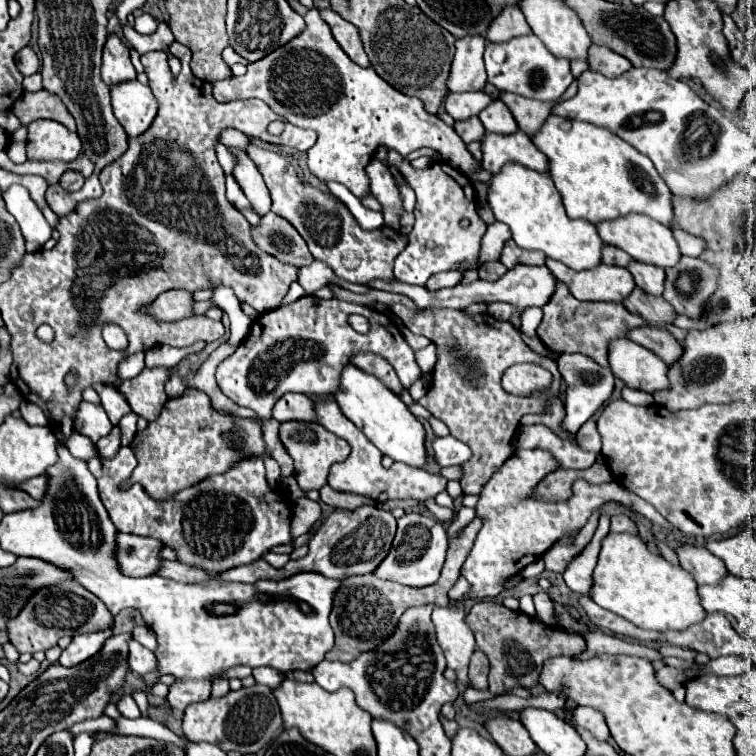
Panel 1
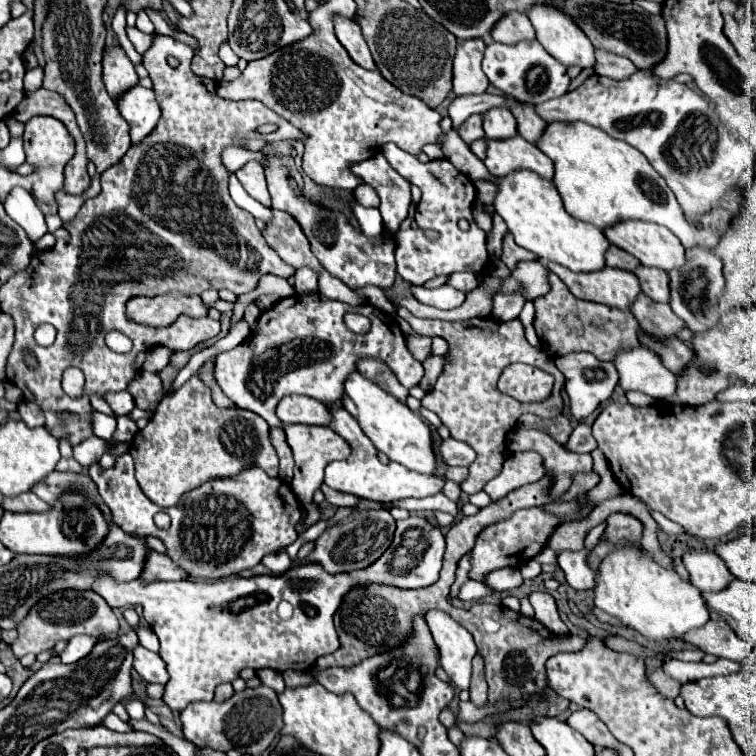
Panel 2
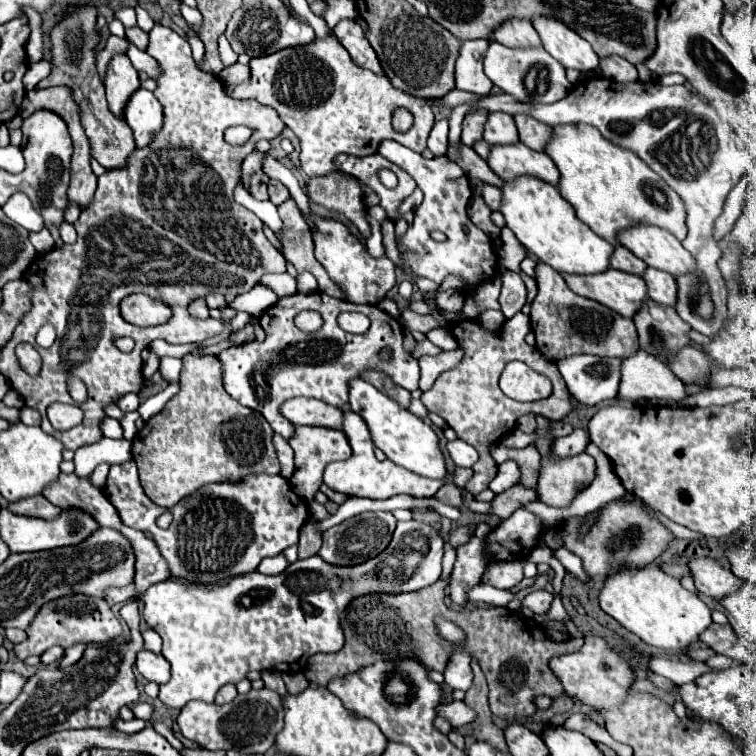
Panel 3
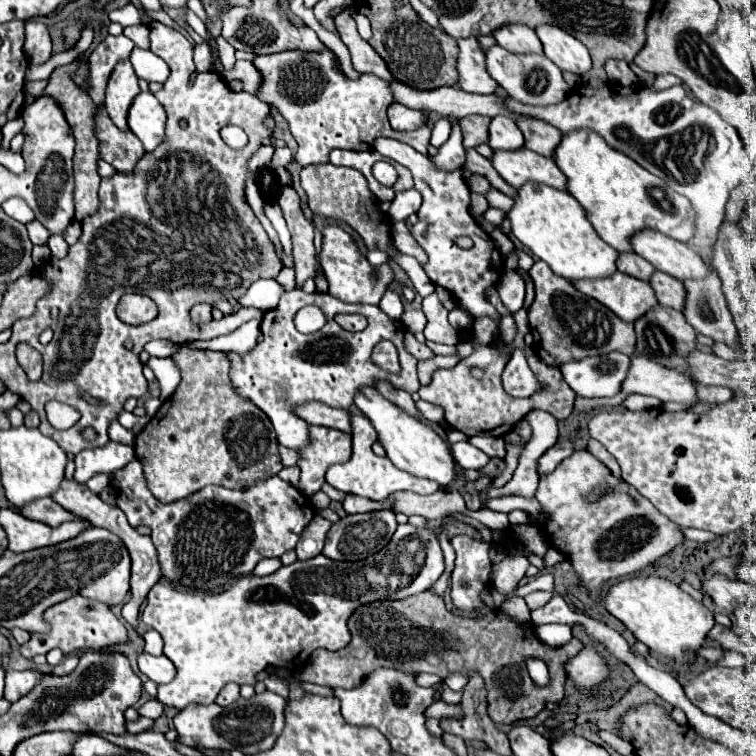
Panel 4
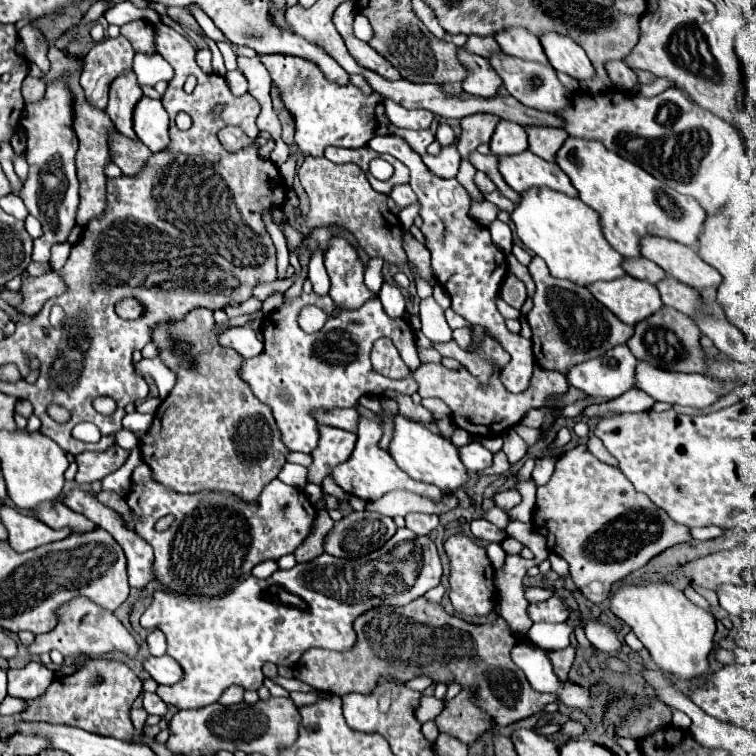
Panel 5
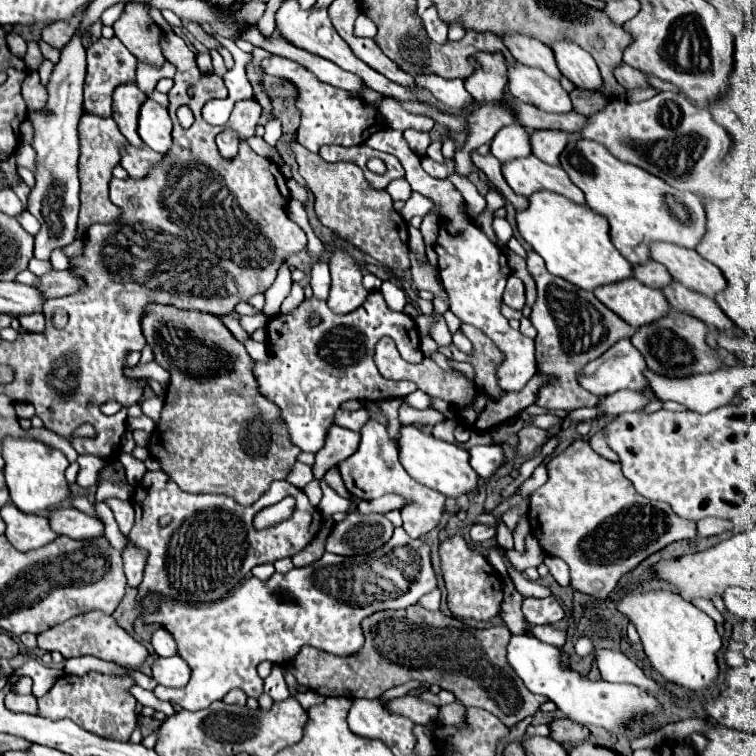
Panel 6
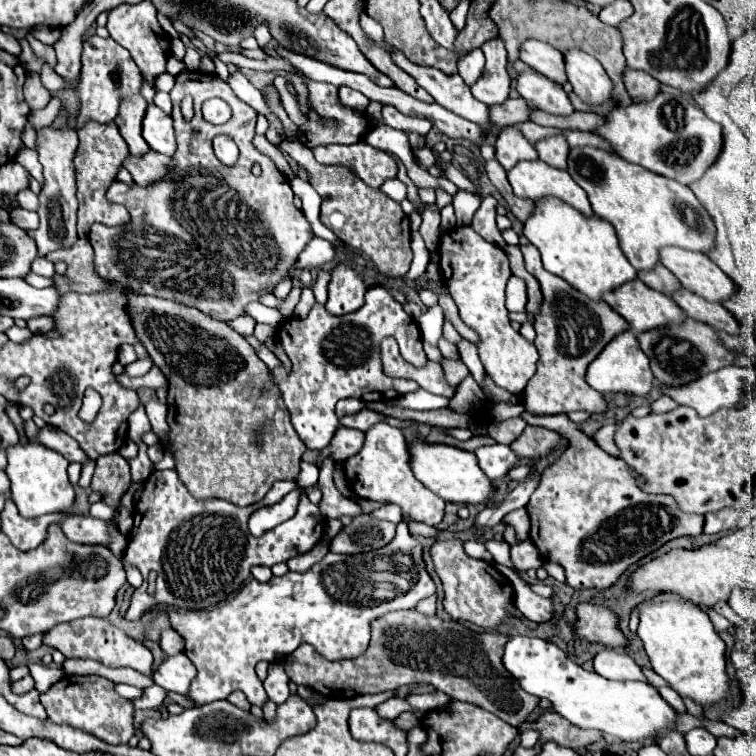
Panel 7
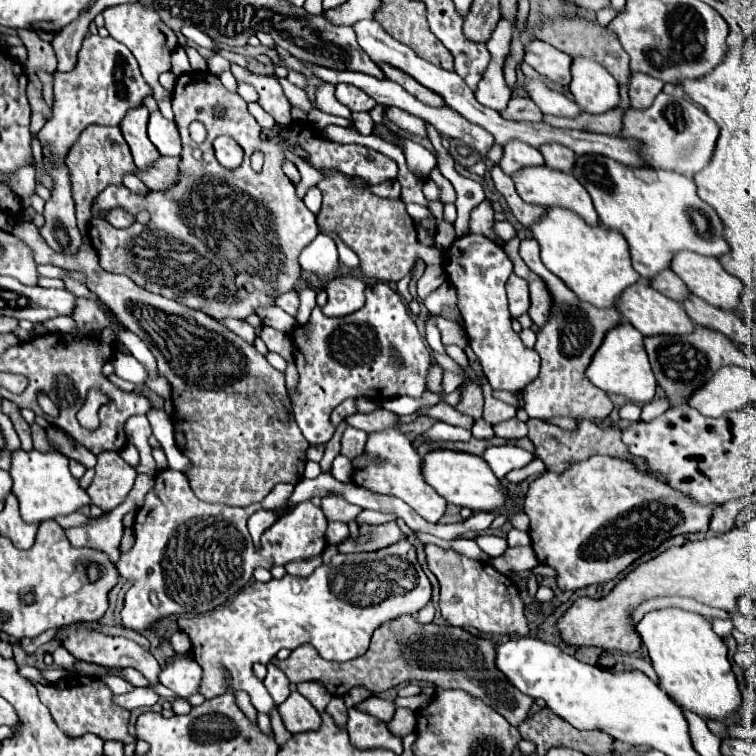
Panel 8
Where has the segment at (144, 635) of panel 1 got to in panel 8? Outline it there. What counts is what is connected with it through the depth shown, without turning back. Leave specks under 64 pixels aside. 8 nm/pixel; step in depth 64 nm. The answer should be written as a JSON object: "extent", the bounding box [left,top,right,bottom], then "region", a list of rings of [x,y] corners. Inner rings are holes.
{"extent":[170,630,192,652],"region":[[[182,630],[174,632],[174,634],[170,636],[170,642],[172,642],[172,646],[174,646],[176,652],[190,652],[190,650],[192,650],[190,636],[188,636],[186,632],[182,632]]]}

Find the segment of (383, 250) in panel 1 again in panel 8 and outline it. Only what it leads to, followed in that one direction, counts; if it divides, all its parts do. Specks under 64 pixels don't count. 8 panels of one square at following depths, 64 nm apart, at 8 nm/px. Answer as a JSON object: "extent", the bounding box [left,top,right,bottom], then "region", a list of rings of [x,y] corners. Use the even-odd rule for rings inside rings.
{"extent":[322,276,366,318],"region":[[[340,276],[328,282],[328,304],[322,308],[324,316],[340,318],[360,310],[364,306],[364,288],[366,284],[352,276]]]}

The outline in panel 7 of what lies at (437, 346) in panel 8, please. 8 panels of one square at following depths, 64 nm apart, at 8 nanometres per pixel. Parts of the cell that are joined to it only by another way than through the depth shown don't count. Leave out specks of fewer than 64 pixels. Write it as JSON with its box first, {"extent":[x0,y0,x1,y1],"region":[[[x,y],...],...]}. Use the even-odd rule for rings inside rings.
{"extent":[416,306,444,346],"region":[[[440,306],[428,308],[416,322],[418,322],[418,328],[420,328],[420,332],[422,332],[424,342],[438,346],[438,340],[440,340],[440,328],[442,328],[442,324],[444,324],[442,308],[440,308]]]}

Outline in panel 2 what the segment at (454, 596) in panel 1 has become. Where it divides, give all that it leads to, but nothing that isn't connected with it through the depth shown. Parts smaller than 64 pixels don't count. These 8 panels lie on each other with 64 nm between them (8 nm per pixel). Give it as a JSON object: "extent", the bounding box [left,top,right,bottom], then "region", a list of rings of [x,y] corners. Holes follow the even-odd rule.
{"extent":[458,580,494,600],"region":[[[468,580],[468,582],[460,588],[458,598],[460,598],[460,600],[482,600],[482,598],[488,598],[488,596],[492,596],[492,594],[494,594],[494,590],[488,588],[486,584],[482,584],[482,582],[478,582],[478,580]]]}

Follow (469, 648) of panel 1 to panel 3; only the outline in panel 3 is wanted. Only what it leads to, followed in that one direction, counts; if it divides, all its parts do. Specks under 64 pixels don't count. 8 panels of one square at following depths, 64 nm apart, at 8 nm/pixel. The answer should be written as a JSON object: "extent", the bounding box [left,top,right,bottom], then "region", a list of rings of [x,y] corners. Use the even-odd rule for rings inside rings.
{"extent":[436,620,472,690],"region":[[[436,620],[436,626],[438,626],[440,634],[442,634],[446,640],[450,640],[450,642],[454,642],[454,644],[460,644],[460,642],[464,640],[464,632],[462,632],[456,624],[452,624],[452,622],[448,622],[448,620]],[[456,652],[444,672],[444,682],[453,690],[468,690],[472,684],[468,652]]]}

